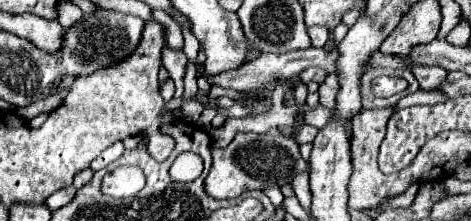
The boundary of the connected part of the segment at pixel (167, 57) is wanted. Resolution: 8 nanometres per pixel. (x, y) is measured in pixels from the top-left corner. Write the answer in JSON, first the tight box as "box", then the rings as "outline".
{"box":[162,48,188,98],"outline":[[[166,48],[162,52],[162,64],[168,70],[168,74],[174,78],[175,94],[174,98],[178,98],[184,93],[184,68],[186,68],[188,58],[184,56],[184,52],[174,52],[170,48]]]}

